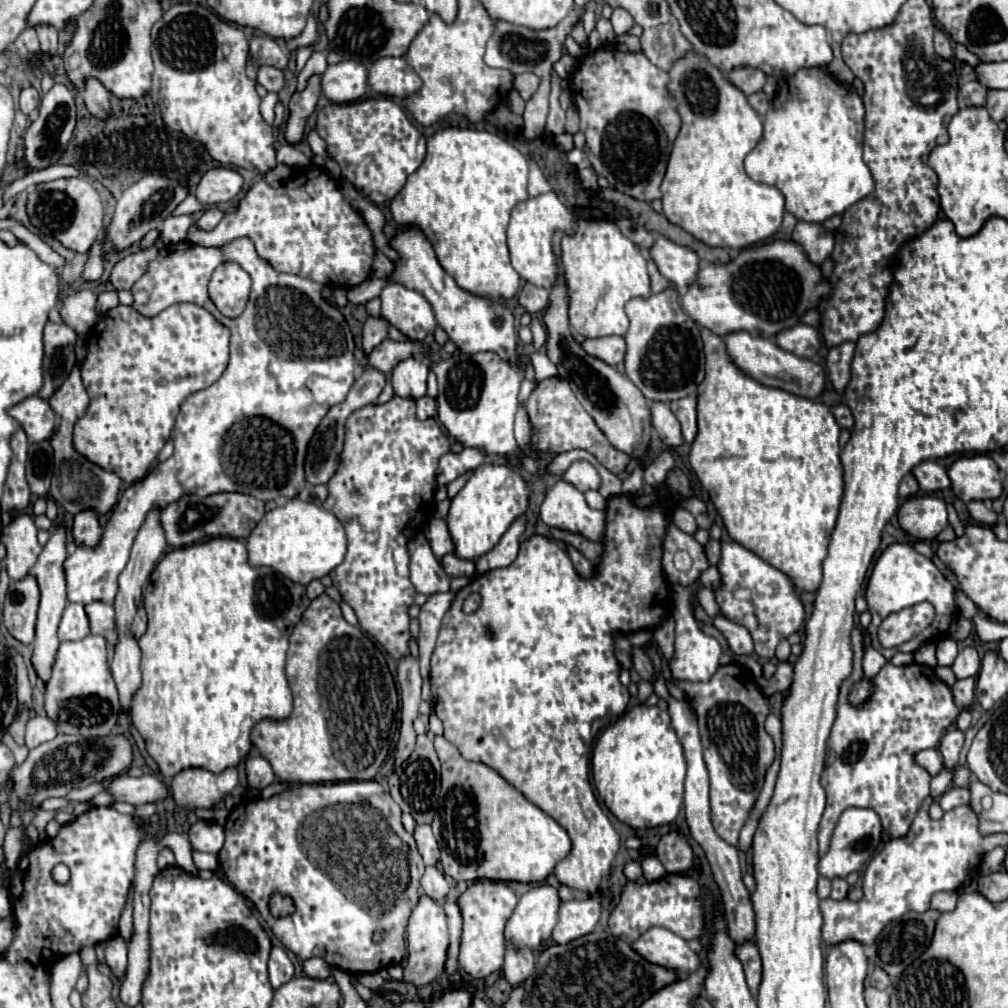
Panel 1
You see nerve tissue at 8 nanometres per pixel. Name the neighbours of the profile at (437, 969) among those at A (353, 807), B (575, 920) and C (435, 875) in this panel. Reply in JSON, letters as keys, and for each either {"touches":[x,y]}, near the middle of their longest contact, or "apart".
{"A":{"touches":[406,927]},"B":"apart","C":{"touches":[431,898]}}

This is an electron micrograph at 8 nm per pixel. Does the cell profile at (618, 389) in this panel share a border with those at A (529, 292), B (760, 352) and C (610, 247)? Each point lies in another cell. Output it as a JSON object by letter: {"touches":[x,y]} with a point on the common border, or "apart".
{"A":{"touches":[548,303]},"B":"apart","C":{"touches":[567,302]}}

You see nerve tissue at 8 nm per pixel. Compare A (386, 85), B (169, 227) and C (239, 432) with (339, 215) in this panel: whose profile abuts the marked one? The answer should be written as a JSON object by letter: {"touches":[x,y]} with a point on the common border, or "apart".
{"A":"apart","B":{"touches":[189,227]},"C":{"touches":[258,256]}}

